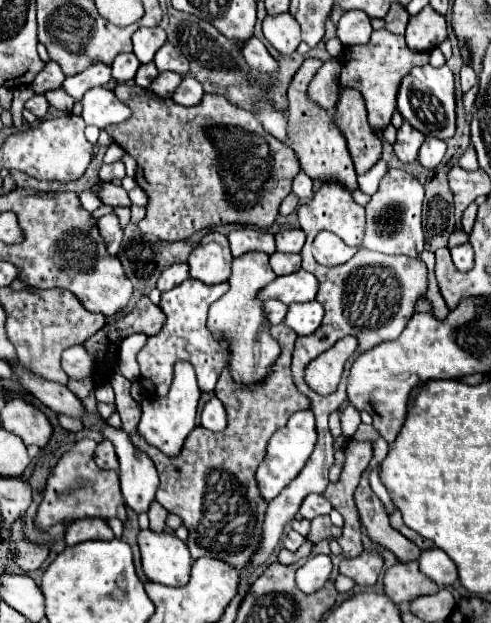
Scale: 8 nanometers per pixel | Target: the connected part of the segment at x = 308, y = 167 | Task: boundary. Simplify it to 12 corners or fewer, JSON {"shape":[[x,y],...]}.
{"shape":[[304,59],[288,87],[292,149],[322,183],[358,189],[332,115],[306,87],[320,59]]}

